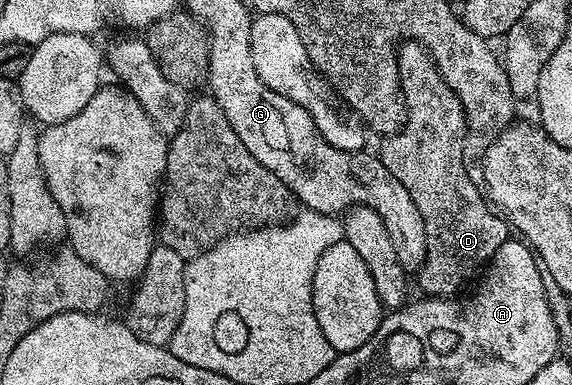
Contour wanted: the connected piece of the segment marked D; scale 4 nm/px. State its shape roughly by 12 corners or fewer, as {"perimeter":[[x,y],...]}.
{"perimeter":[[415,40],[406,125],[376,155],[424,218],[427,297],[485,269],[508,224],[466,173],[466,107]]}

